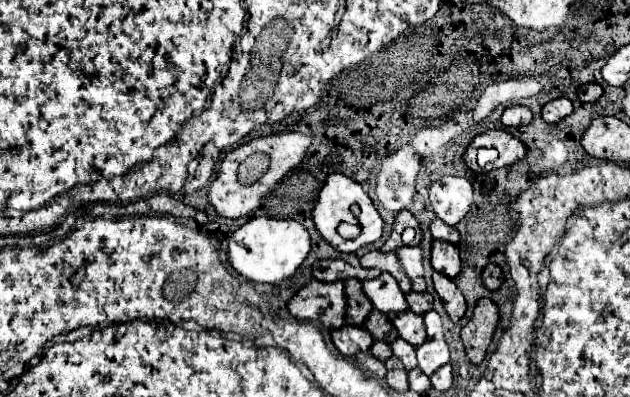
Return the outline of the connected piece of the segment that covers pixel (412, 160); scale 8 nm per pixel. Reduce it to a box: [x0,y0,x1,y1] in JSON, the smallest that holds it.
[376,142,424,212]

